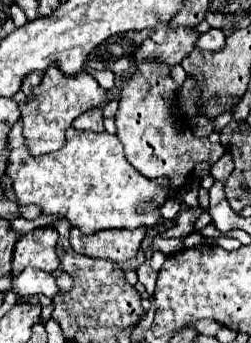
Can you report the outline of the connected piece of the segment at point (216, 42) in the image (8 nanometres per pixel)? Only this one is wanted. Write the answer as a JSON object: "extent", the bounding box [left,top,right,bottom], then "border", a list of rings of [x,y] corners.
{"extent":[197,29,225,51],"border":[[[209,29],[207,33],[201,33],[197,41],[197,47],[207,49],[207,51],[223,49],[223,45],[225,45],[225,35],[221,29]]]}

